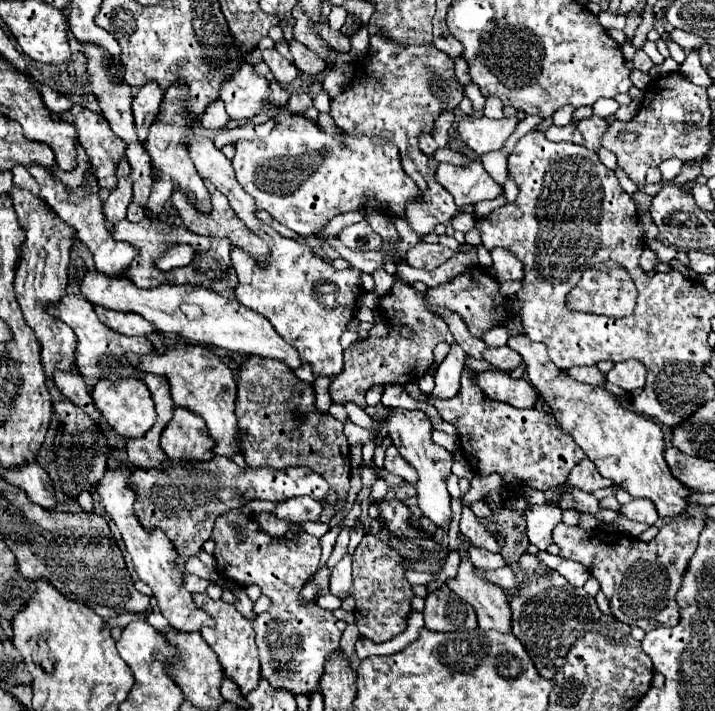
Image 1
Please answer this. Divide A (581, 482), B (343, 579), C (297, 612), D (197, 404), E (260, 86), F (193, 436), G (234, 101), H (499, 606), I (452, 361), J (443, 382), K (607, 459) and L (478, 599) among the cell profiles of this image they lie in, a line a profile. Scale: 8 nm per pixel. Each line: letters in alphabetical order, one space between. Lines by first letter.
A
B
C
D
E G
F
H L
I J
K

